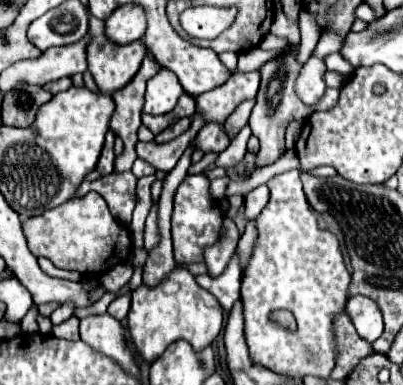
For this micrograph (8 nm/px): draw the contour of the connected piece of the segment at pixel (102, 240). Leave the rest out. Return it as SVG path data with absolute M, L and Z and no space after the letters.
M89 192L81 200L69 200L41 216L27 218L23 232L35 256L45 256L57 268L77 270L81 274L103 274L107 268L119 264L119 260L125 260L131 250L127 226L111 216L105 200L97 192Z

